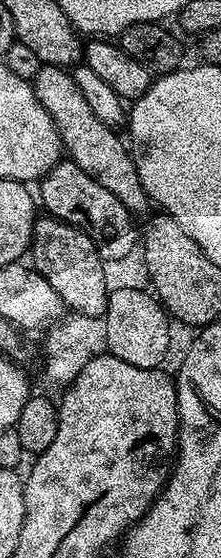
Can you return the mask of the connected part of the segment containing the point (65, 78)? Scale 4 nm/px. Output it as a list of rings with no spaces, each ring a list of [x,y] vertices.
[[[40,64],[34,81],[31,82],[33,91],[37,95],[37,103],[49,111],[49,119],[57,127],[57,135],[63,144],[63,152],[89,179],[97,179],[105,191],[117,195],[121,203],[125,203],[127,210],[133,215],[139,215],[149,206],[149,198],[141,179],[137,175],[135,158],[128,142],[119,138],[120,134],[116,130],[105,127],[97,115],[93,115],[93,110],[89,108],[89,103],[81,96],[81,90],[75,82],[74,72],[68,71],[61,65]]]

